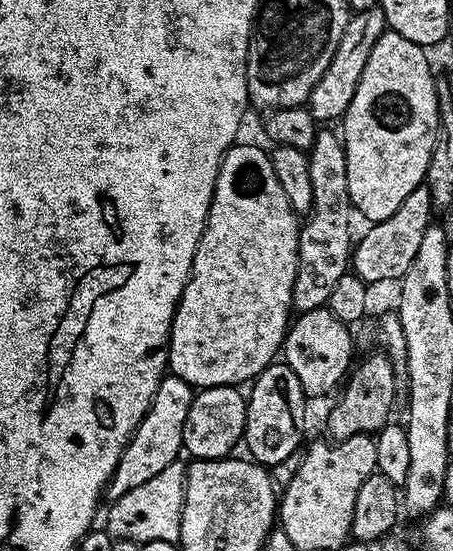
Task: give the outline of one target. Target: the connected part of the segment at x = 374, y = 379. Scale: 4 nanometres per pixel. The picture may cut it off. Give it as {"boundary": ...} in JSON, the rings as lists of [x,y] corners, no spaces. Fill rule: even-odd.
{"boundary":[[[383,355],[368,360],[364,365],[353,367],[342,391],[340,401],[328,412],[327,435],[333,441],[345,440],[351,436],[375,434],[393,419],[392,407],[396,404],[396,376],[393,365]]]}

